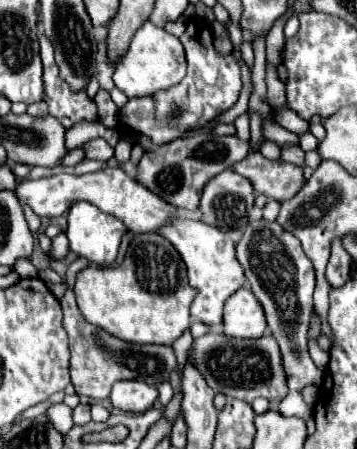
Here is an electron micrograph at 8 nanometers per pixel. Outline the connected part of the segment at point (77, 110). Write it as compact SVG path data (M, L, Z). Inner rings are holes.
M40 30L38 32L38 42L40 42L40 54L42 54L42 64L44 64L44 86L46 86L46 104L50 114L68 130L74 124L86 120L86 122L96 122L96 102L82 92L74 92L68 88L68 84L60 78L58 64L54 60L54 46L48 40L48 36Z

